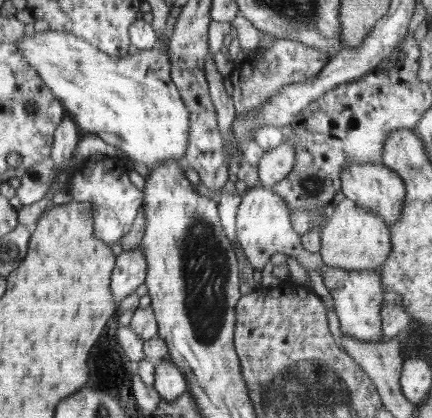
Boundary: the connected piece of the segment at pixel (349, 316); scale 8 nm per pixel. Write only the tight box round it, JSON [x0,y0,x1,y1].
[319,265,388,342]

